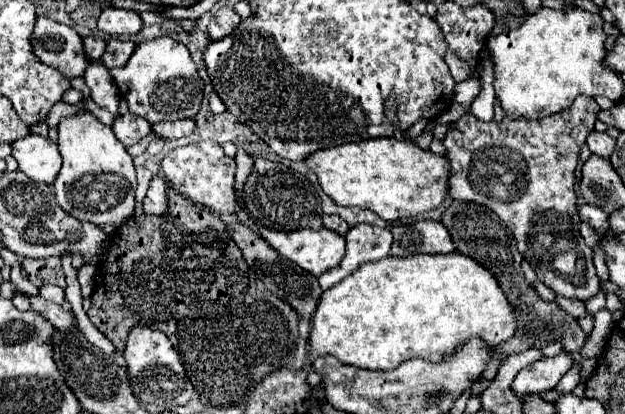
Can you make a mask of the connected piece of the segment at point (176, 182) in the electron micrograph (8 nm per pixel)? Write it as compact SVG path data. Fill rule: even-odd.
M200 141L196 145L186 145L174 149L168 157L162 159L162 173L170 181L170 185L184 195L186 199L206 205L220 215L232 215L236 207L234 197L234 173L236 163L234 159L226 157L222 147L214 141Z

